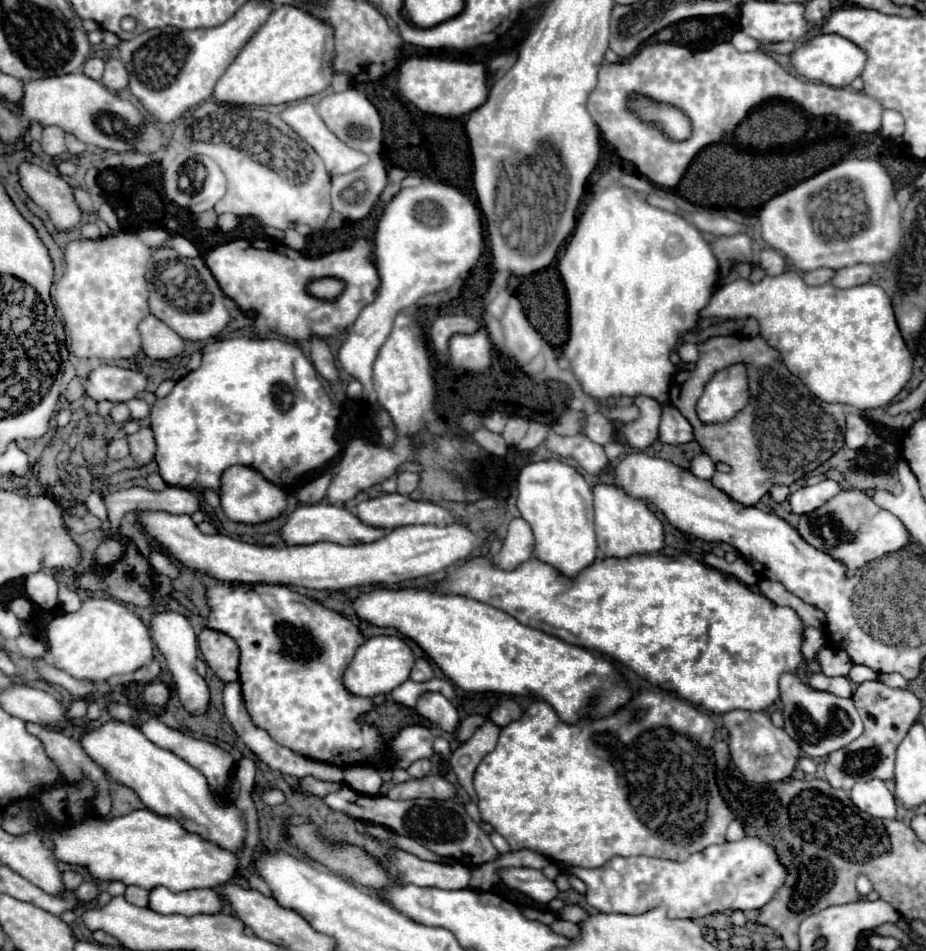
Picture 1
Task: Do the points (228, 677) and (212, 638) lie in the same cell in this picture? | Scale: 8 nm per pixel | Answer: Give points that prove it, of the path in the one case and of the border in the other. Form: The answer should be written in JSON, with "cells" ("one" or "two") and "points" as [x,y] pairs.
{"cells":"one","points":[[214,646]]}

